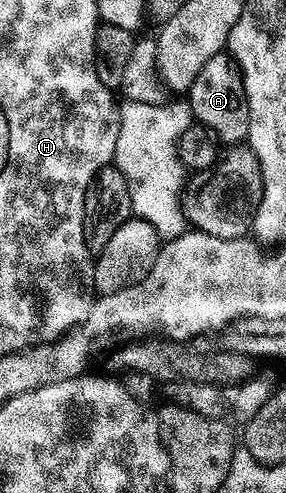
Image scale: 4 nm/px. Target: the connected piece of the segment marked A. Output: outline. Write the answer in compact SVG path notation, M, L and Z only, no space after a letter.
M221 51L210 59L210 63L206 63L206 67L202 67L202 71L198 71L198 79L194 79L187 91L186 104L191 109L193 118L211 129L221 142L240 143L247 138L250 111L244 75L231 53Z

